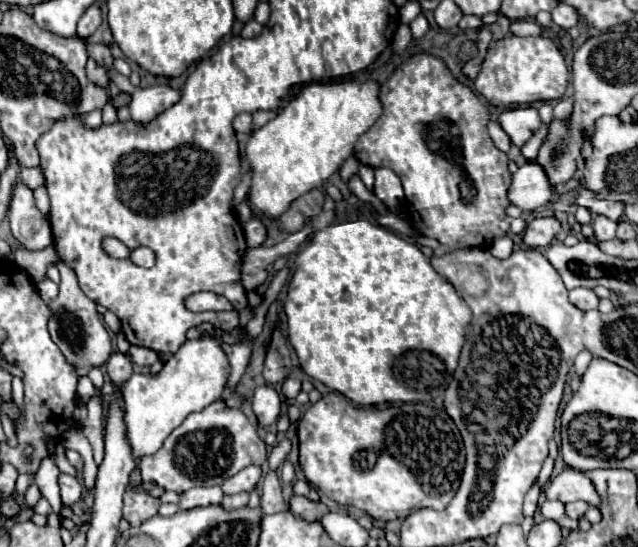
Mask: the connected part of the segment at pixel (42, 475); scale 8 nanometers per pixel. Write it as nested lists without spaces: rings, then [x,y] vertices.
[[[46,457],[38,469],[38,473],[34,475],[34,483],[40,487],[40,493],[44,499],[48,499],[48,503],[52,505],[54,513],[60,517],[60,507],[62,507],[62,499],[60,499],[60,487],[58,487],[58,467],[54,463],[52,457]]]

